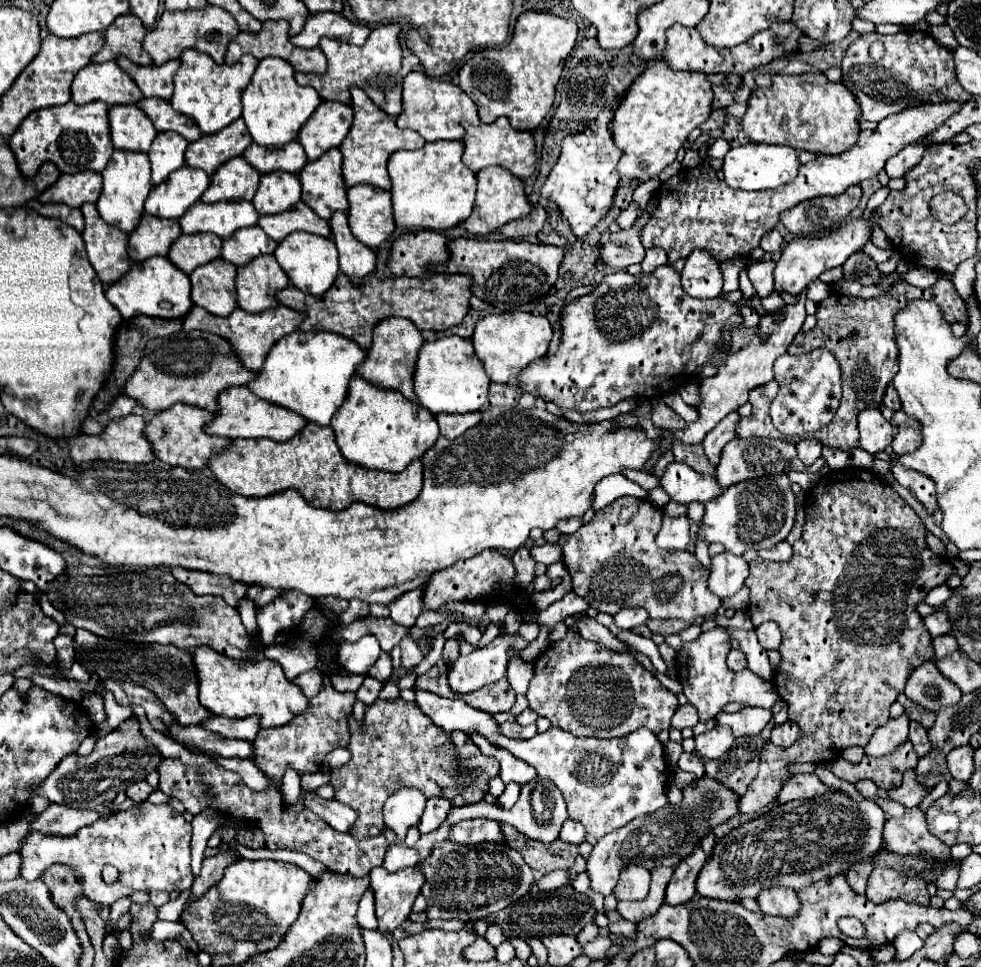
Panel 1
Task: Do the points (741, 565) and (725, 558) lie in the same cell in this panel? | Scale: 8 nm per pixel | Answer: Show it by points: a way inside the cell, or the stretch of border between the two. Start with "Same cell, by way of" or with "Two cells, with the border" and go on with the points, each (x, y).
Same cell, by way of (733, 561)

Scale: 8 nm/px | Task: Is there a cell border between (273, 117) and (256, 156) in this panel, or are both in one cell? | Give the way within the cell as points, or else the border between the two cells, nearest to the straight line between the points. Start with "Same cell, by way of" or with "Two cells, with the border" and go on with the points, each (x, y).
Two cells, with the border (253, 142), (264, 147), (280, 148), (284, 147), (284, 145), (287, 145), (288, 143), (291, 143), (292, 141), (297, 140)

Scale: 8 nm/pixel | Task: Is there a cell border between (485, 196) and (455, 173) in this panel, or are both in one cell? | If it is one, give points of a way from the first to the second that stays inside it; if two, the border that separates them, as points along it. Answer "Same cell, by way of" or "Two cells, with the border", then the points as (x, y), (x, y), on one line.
Two cells, with the border (463, 224), (463, 222), (466, 221), (466, 219), (468, 219), (468, 217), (472, 214), (476, 202), (477, 179), (475, 174)

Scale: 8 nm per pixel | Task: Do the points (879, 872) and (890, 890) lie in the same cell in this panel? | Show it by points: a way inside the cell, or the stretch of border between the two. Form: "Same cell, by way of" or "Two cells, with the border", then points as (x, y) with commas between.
Same cell, by way of (880, 889)

